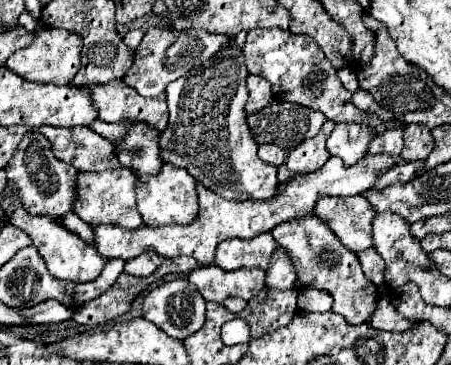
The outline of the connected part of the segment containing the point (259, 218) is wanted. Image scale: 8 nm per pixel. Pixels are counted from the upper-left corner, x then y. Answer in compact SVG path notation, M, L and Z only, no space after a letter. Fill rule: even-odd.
M367 156L359 160L353 166L343 166L339 158L329 158L319 172L313 174L291 174L287 180L279 184L279 196L269 202L259 202L259 200L243 200L243 202L227 202L225 198L217 196L209 188L203 188L203 184L197 184L199 192L199 214L191 224L173 224L167 228L151 228L151 226L141 226L135 232L127 232L125 228L103 224L101 228L95 228L95 242L97 242L97 252L105 258L123 258L131 260L143 254L145 248L153 248L159 256L163 258L175 258L175 256L193 256L201 266L213 264L215 248L219 242L227 238L243 238L251 240L263 232L269 232L275 228L275 224L301 218L307 212L313 210L315 202L319 196L355 196L363 194L365 190L371 188L375 182L375 176L387 172L387 168L395 166L401 162L399 158L391 156Z

